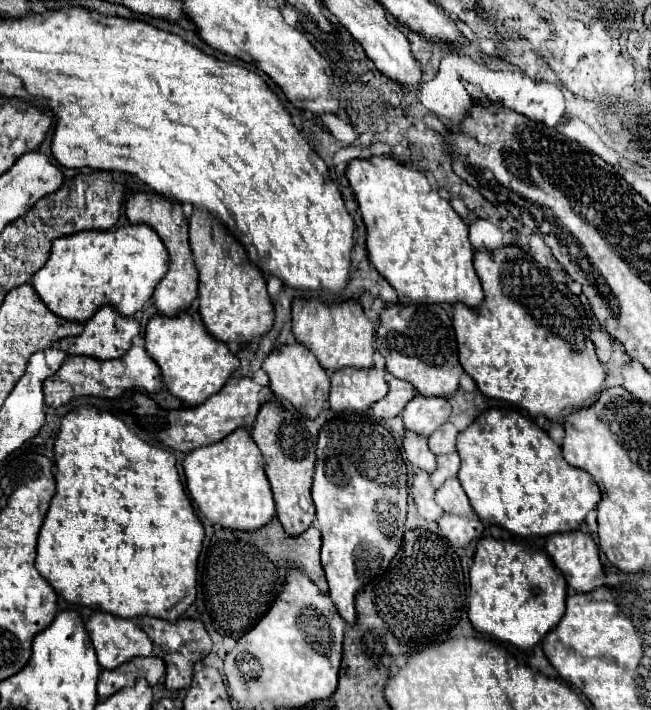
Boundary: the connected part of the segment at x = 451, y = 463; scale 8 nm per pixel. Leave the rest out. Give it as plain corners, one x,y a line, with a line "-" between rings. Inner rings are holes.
452,452
452,454
436,456
436,460
438,460
438,466
436,466
436,470
430,474
430,482
432,482
434,488
440,488
440,486
444,484
444,480
456,476
456,472
458,472
458,468
460,468
460,458
458,458
456,452

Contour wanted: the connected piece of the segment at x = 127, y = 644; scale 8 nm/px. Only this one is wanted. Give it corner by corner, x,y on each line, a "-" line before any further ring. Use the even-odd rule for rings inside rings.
96,612
84,628
96,650
98,664
106,670
114,670
136,656
152,654
150,638
132,620

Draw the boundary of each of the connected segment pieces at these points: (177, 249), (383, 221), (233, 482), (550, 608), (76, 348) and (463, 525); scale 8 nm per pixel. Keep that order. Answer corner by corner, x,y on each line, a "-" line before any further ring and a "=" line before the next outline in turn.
132,192
126,196
126,218
132,224
150,226
164,242
164,246
170,254
170,268
168,268
166,276
162,278
162,282
156,286
152,300
160,314
166,314
166,316
180,314
194,302
194,298
198,294
198,268
194,264
192,250
188,244
188,220
182,212
182,204
176,204
176,200
170,200
166,196
152,194
152,192
=
372,156
372,158
350,160
346,168
346,176
350,180
350,188
356,194
358,208
366,224
368,260
398,292
398,300
402,304
414,304
414,302
422,302
422,304
466,302
466,306
482,304
484,292
472,266
474,248
468,240
468,226
452,210
450,202
444,200
438,194
438,190
430,186
428,178
422,172
400,164
392,156
=
244,428
234,430
216,444
192,450
184,460
184,474
192,500
210,522
234,530
254,530
268,524
276,514
270,482
264,472
264,458
=
483,536
478,540
474,562
469,572
469,598
468,618
472,626
490,638
496,638
500,642
510,642
522,650
528,650
536,646
554,624
562,618
562,612
566,608
566,580
562,572
554,566
550,556
544,552
538,552
533,546
523,542
512,540
494,540
490,536
=
104,306
102,310
98,310
86,324
84,324
84,332
80,336
68,336
60,340
60,348
68,354
68,356
90,356
90,358
98,358
98,360
112,360
112,358
122,358
130,346
132,346
132,338
140,332
140,324
134,318
122,318
112,306
=
444,514
442,520
438,520
440,534
454,546
466,546
472,540
478,540
484,532
482,520
474,516
456,516
456,514

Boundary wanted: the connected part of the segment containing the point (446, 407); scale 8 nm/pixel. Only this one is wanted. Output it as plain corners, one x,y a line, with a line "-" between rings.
416,394
404,408
402,420
406,430
414,430
422,436
430,436
438,426
442,426
452,414
450,402
440,396

